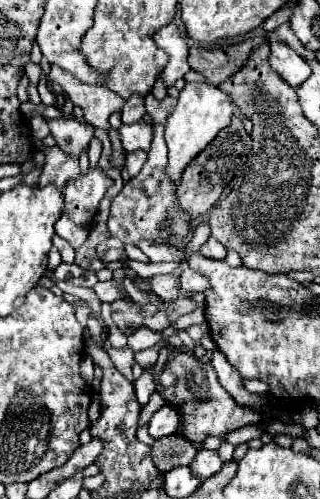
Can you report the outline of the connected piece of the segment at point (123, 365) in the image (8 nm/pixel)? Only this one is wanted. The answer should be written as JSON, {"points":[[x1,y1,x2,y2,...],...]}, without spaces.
{"points":[[124,348,124,350,108,350,108,356,112,358,114,366,122,372,122,376,126,376,128,380,134,380,132,378,132,360,134,360,134,352,130,348]]}

